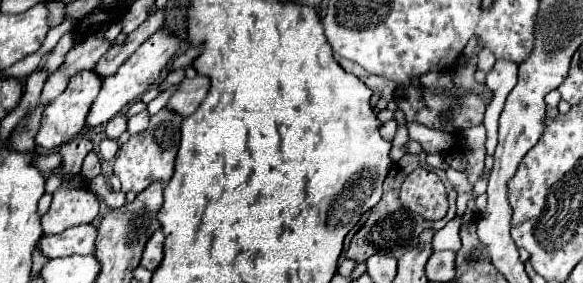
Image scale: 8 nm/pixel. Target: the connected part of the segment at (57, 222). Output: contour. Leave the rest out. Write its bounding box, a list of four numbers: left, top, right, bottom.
[43,177,99,235]

